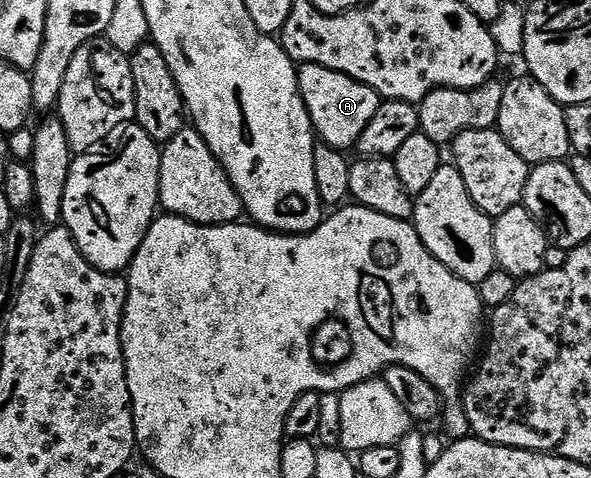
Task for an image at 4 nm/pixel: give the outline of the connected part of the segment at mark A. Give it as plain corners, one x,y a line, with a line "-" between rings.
300,65
297,69
297,81
301,97
307,106
307,114
313,123
314,133
319,137
320,143
329,144
338,150
349,150
356,145
363,130
367,130
367,122
375,118
383,102
382,97
375,90
371,90
371,86
327,66

